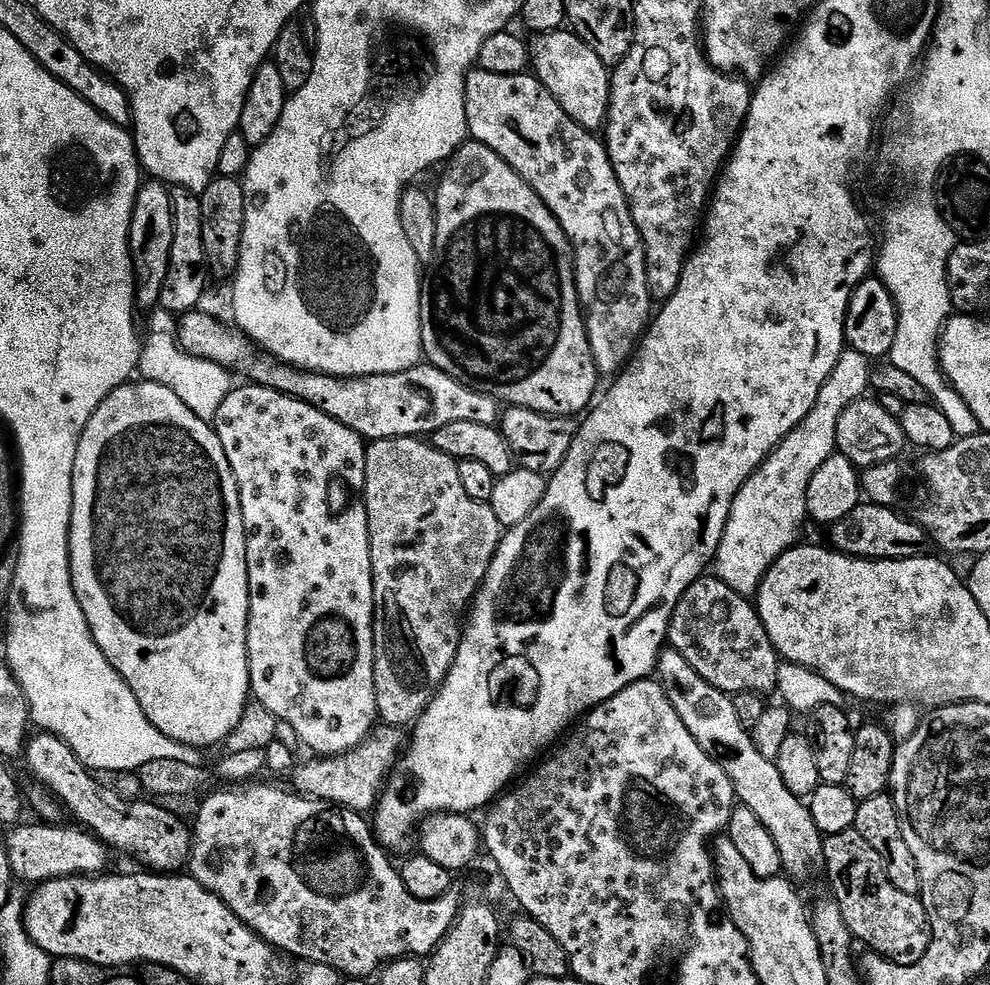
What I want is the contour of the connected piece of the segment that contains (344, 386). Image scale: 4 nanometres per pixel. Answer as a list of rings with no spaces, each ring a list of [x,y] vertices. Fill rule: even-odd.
[[[267,354],[261,355],[260,368],[269,376],[273,385],[292,393],[330,418],[342,422],[365,441],[397,440],[403,436],[427,437],[450,422],[478,422],[482,426],[497,427],[502,420],[501,401],[485,392],[477,392],[460,380],[455,380],[430,362],[421,362],[410,370],[381,376],[354,376],[341,378],[323,376],[293,368]]]

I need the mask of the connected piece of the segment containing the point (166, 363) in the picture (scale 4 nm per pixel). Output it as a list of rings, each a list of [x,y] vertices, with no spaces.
[[[156,332],[149,340],[143,341],[140,350],[139,375],[149,384],[166,386],[166,390],[174,390],[198,418],[215,421],[222,402],[232,393],[234,381],[227,367],[215,364],[206,358],[198,358],[180,347],[180,341],[175,335],[168,332]]]

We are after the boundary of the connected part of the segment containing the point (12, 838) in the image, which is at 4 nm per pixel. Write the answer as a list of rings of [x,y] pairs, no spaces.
[[[52,822],[24,824],[6,837],[12,875],[17,881],[62,880],[65,876],[95,877],[108,864],[109,849],[91,831],[76,828],[55,828]]]

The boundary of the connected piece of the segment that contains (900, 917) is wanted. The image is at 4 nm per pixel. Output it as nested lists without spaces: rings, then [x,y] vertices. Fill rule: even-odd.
[[[855,830],[843,832],[835,838],[835,843],[840,844],[837,848],[832,846],[825,847],[823,859],[832,860],[832,869],[829,870],[828,876],[832,879],[831,895],[835,896],[840,903],[842,918],[846,926],[852,931],[853,937],[860,940],[868,948],[873,948],[889,964],[899,964],[901,968],[909,968],[911,964],[917,964],[932,945],[932,921],[928,919],[924,903],[919,896],[902,894],[884,869],[884,863],[878,858],[878,850],[874,850]]]

